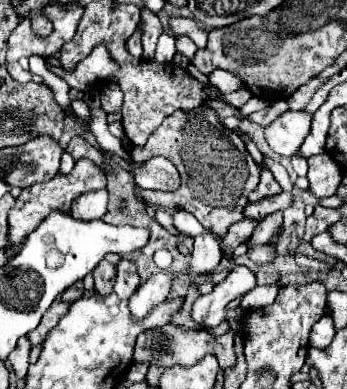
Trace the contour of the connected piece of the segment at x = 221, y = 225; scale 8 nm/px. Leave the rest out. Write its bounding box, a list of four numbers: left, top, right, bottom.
[131,107,259,235]

